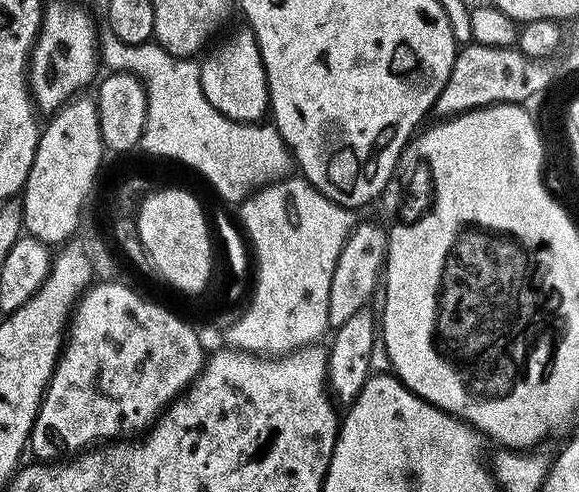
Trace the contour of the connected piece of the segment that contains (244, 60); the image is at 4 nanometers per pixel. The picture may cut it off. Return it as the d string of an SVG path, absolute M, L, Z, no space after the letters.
M242 24L239 30L234 30L206 59L201 59L201 70L199 72L199 88L206 102L216 112L222 114L232 121L253 122L261 119L264 114L264 107L267 105L266 97L266 73L262 68L262 61L258 52L258 45L254 39L254 33L250 27Z

